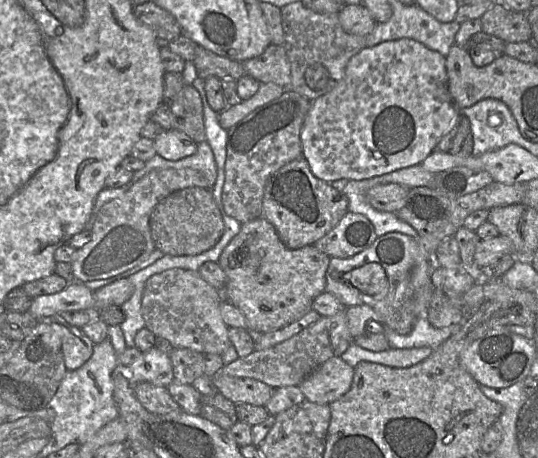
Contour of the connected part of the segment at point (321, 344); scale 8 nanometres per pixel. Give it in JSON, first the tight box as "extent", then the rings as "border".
{"extent":[219,310,353,388],"border":[[[346,310],[333,316],[321,317],[288,340],[265,350],[255,350],[246,357],[226,364],[219,372],[240,378],[252,378],[272,388],[298,386],[316,368],[332,357],[340,357],[353,343],[350,336]]]}

